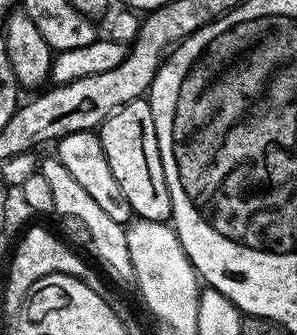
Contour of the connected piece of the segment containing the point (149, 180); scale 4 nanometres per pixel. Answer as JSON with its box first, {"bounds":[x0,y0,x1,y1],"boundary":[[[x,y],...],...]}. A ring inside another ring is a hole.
{"bounds":[100,99,172,221],"boundary":[[[149,99],[133,100],[113,112],[102,124],[100,135],[108,166],[112,166],[112,175],[116,182],[120,182],[124,198],[128,198],[131,213],[140,220],[169,221],[172,198],[164,178],[164,162],[160,162],[160,146],[156,142],[156,126]]]}

